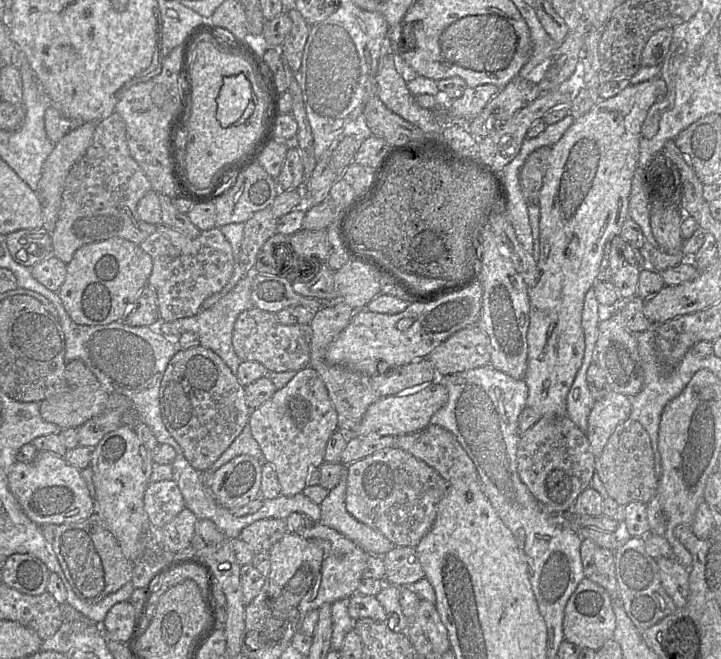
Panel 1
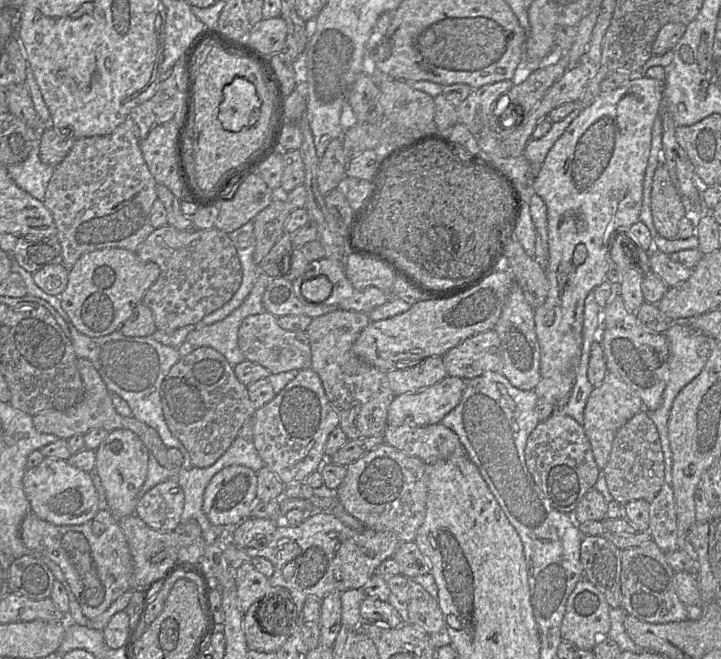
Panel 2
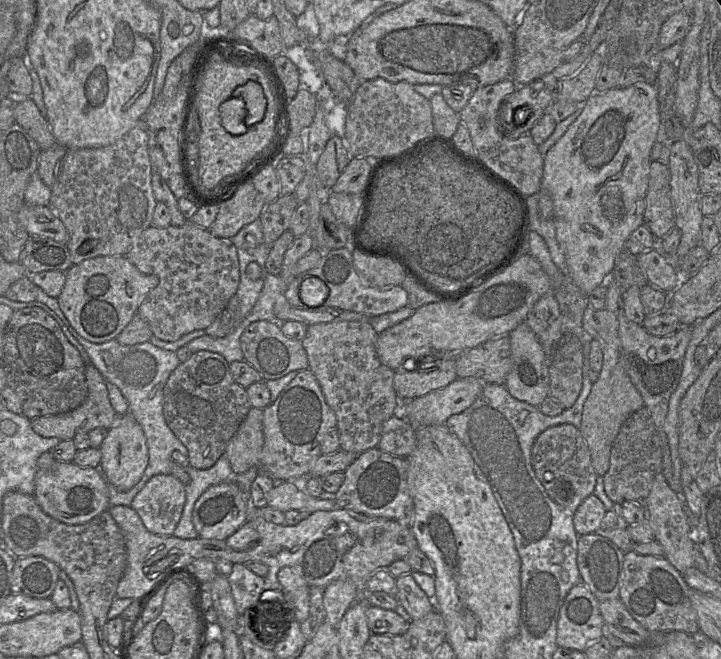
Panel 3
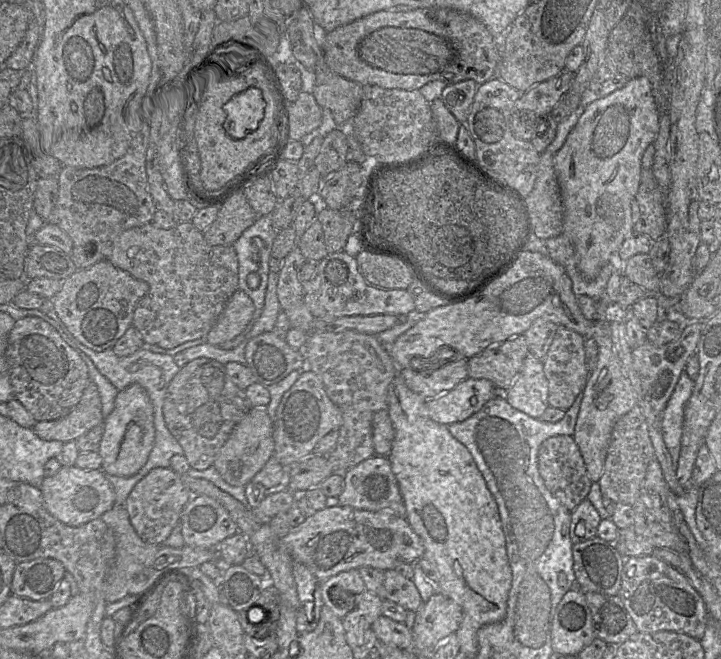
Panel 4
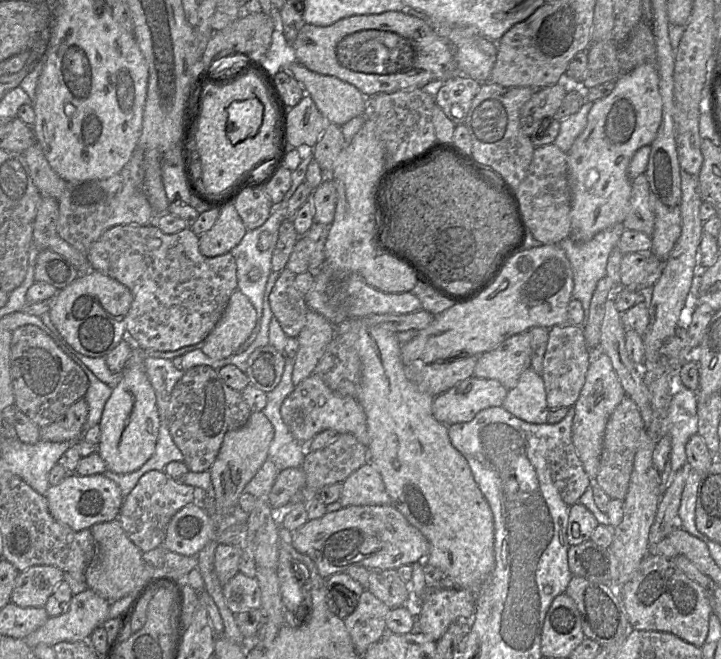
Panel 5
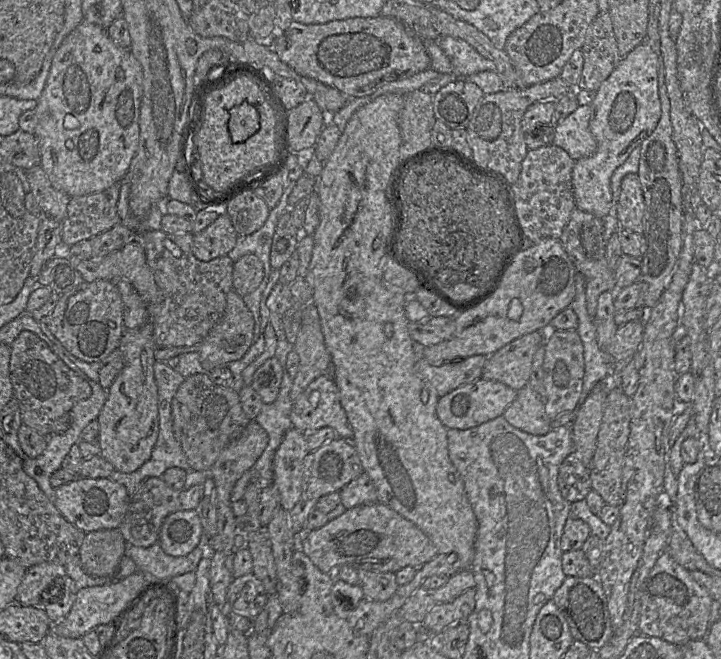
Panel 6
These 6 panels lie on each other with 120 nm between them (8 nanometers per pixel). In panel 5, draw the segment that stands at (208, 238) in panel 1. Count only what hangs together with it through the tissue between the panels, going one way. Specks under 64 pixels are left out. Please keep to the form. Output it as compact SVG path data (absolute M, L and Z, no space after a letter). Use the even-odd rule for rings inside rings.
M125 224L116 225L106 230L95 241L86 253L86 258L91 269L99 271L126 286L133 297L130 310L127 315L127 338L133 343L133 347L139 347L144 351L176 351L181 348L198 344L204 341L215 325L220 320L232 293L237 290L237 266L231 252L226 252L215 257L206 257L199 251L199 236L191 227L187 227L174 234L165 234L154 225Z

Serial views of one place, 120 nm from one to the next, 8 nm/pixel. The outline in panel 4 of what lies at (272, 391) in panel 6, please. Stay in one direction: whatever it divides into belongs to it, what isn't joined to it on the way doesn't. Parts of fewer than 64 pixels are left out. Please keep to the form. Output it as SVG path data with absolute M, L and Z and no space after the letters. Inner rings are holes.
M274 331L249 339L245 347L245 360L256 382L266 387L280 382L293 370L306 368L303 348L292 348L285 338Z

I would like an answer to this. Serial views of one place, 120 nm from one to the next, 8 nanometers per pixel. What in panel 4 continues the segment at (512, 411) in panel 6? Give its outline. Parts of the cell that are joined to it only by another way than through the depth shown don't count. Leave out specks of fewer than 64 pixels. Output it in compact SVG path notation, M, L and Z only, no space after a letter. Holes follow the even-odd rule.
M528 352L517 378L504 397L514 409L540 419L549 407L543 362Z

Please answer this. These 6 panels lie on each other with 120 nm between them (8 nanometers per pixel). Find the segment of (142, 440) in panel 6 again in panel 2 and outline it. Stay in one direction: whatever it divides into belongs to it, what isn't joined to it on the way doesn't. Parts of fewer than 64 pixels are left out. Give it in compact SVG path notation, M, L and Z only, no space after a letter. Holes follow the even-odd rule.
M129 429L109 431L96 449L95 468L105 490L108 508L117 519L135 513L139 491L147 477L149 454L142 440Z

